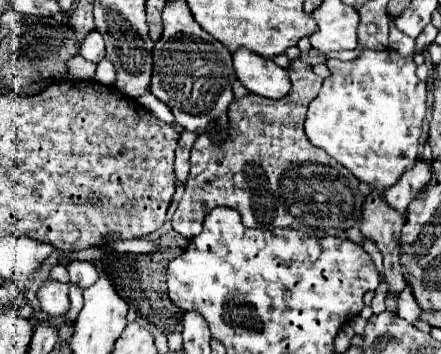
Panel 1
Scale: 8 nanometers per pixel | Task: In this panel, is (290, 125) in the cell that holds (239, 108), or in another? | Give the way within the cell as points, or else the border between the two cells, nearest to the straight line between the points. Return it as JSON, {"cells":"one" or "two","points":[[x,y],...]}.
{"cells":"one","points":[[280,115]]}

